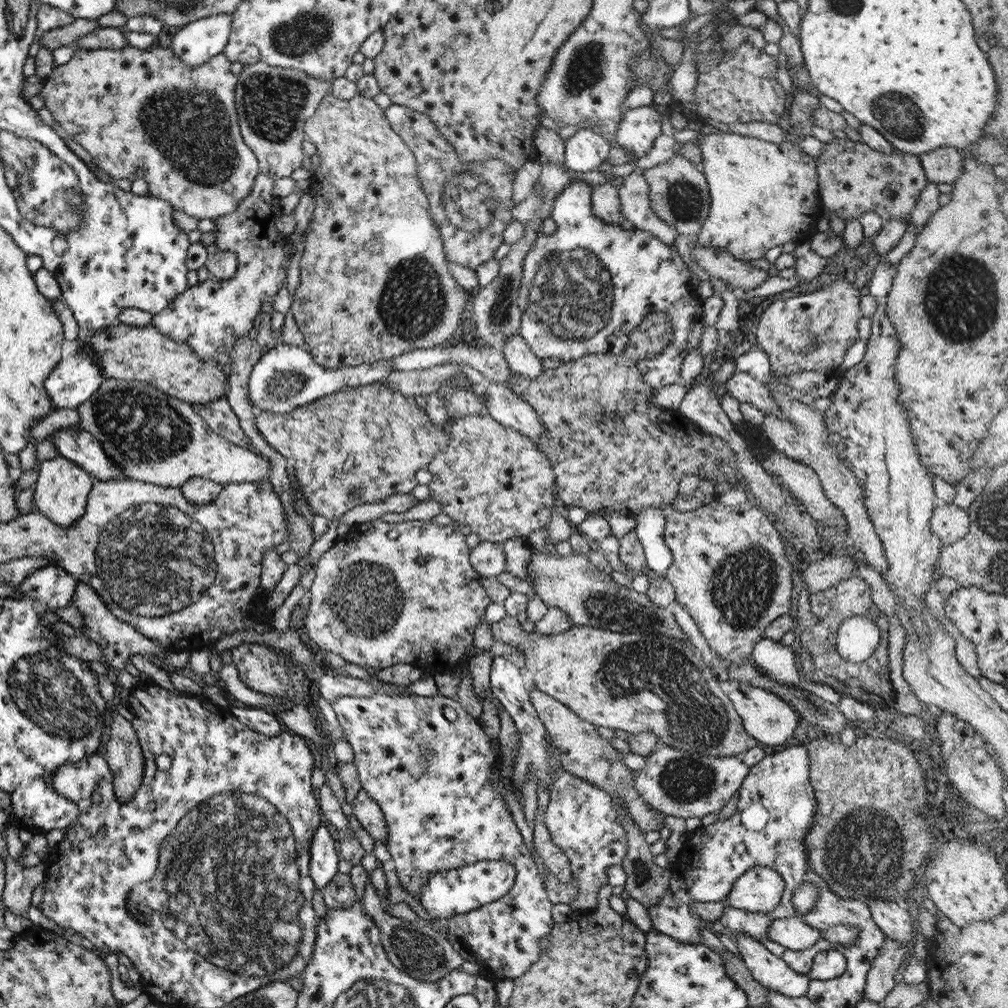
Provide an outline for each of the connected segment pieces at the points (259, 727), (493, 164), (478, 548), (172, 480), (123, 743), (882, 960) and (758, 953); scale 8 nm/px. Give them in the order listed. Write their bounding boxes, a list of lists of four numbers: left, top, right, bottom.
[[229,706,283,737],[384,103,514,271],[469,542,506,577],[74,377,270,487],[104,715,143,805],[864,938,911,1004],[732,932,809,998]]

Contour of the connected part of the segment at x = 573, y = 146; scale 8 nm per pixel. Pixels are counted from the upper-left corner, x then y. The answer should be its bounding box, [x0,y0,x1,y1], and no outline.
[564,128,610,172]

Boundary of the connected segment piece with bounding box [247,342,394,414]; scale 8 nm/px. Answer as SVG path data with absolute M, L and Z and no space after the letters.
M273 343L257 361L255 361L248 378L247 398L254 411L271 411L285 414L299 406L313 404L315 400L333 394L344 386L363 386L379 383L384 380L394 368L385 361L361 363L357 366L337 368L322 368L308 351L302 346L284 343Z

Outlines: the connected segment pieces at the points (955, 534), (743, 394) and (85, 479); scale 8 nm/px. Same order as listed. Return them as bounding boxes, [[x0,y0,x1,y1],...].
[[928,503,968,545],[721,371,783,419],[32,455,95,528]]

